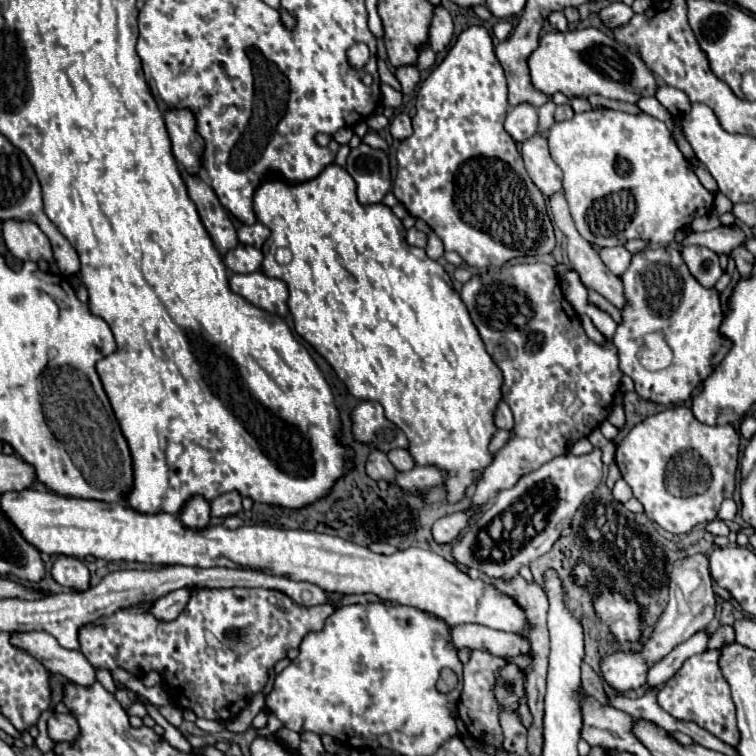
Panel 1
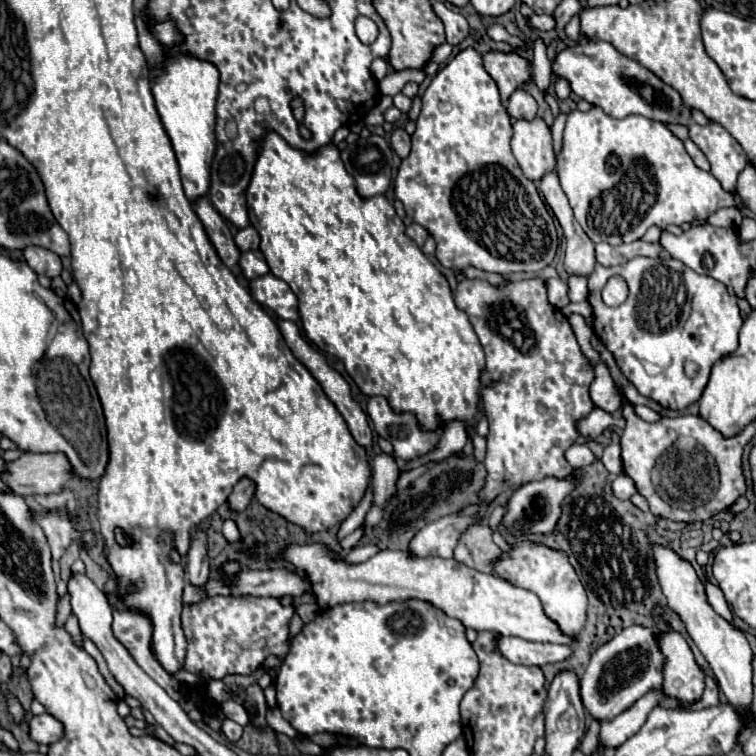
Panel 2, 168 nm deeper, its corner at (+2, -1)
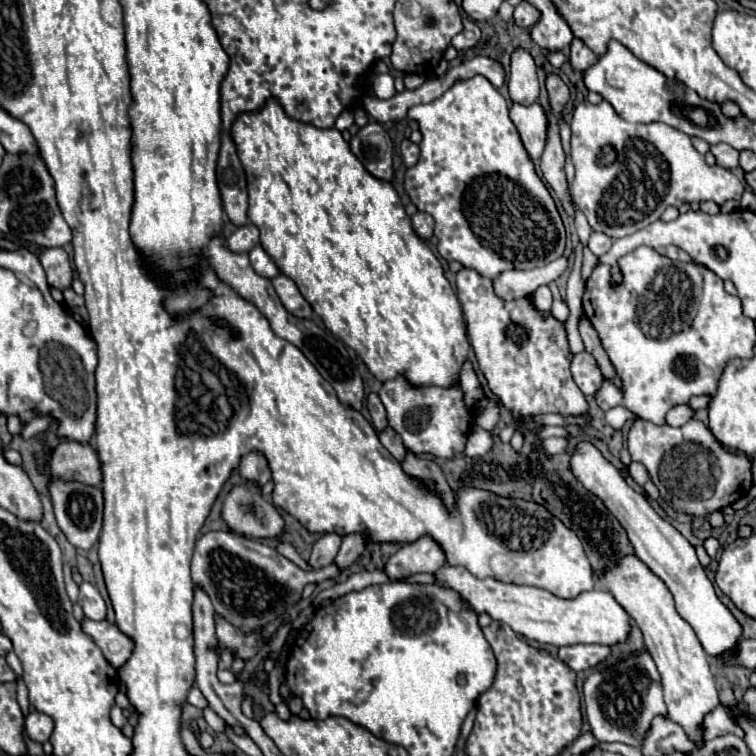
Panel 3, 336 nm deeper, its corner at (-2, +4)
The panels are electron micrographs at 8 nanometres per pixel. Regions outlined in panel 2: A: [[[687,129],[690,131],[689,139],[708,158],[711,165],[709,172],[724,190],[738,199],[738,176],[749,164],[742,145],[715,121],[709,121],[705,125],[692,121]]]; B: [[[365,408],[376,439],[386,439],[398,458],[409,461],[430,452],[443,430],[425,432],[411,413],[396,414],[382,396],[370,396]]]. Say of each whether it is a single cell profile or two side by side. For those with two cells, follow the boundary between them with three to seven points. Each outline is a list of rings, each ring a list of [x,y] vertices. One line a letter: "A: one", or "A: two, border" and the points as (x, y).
A: one
B: one

